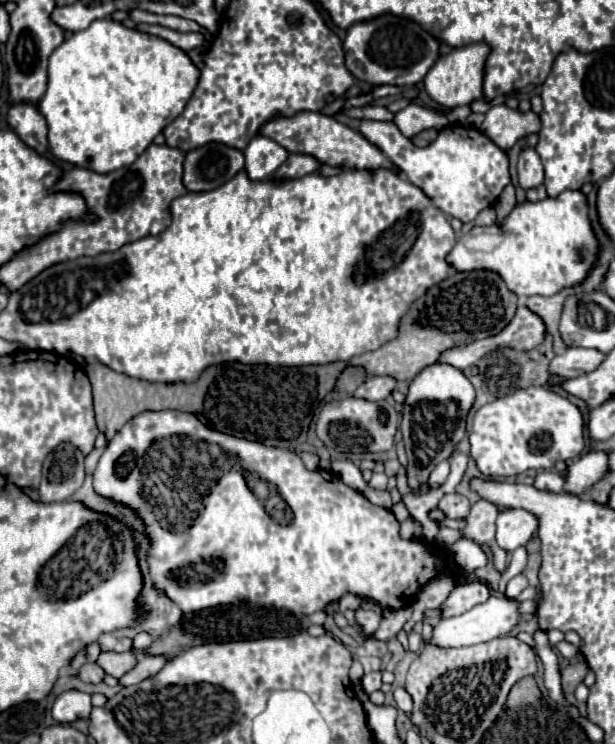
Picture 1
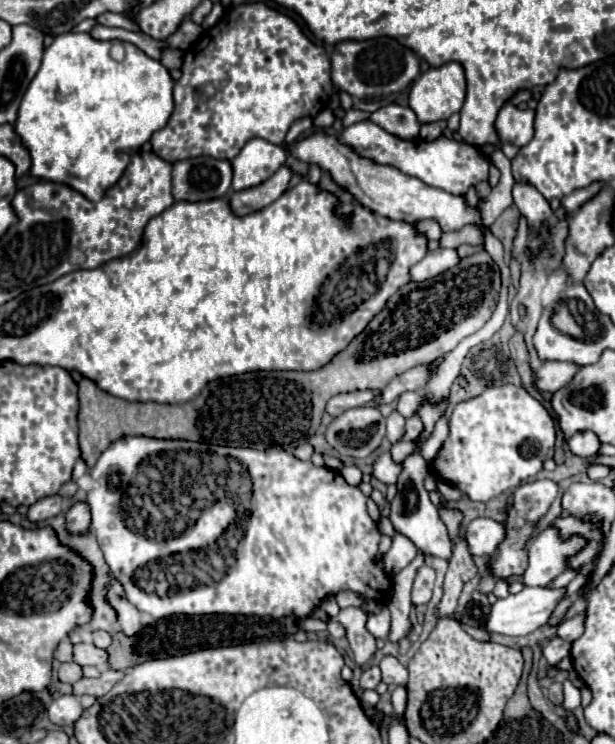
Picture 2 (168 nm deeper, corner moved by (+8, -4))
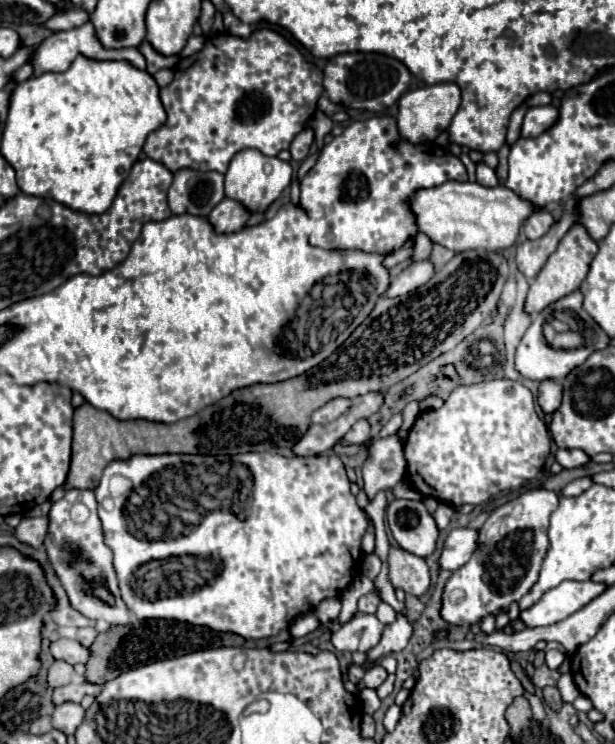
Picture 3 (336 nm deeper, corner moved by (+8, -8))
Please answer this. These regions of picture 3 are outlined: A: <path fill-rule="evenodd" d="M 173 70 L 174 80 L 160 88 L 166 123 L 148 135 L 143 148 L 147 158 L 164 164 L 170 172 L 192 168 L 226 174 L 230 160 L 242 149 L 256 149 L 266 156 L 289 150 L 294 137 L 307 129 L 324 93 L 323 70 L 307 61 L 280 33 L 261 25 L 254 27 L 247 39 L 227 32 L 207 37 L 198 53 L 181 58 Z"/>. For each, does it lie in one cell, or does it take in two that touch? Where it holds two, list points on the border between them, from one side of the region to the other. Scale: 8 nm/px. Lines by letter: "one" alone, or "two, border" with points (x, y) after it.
A: one

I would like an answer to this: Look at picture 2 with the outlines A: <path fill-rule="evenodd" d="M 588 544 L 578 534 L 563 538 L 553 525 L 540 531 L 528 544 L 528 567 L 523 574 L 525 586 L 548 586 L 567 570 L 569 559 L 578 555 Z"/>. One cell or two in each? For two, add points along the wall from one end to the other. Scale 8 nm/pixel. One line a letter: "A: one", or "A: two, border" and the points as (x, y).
A: one

